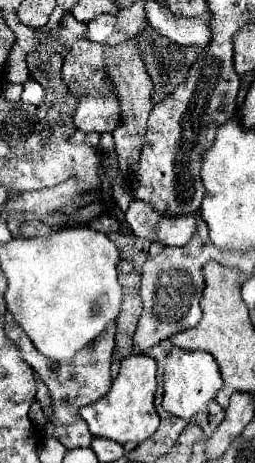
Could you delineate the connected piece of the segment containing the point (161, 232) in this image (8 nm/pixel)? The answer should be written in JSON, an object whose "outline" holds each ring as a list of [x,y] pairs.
{"outline":[[[196,215],[192,217],[168,217],[160,219],[156,229],[156,241],[164,247],[184,247],[196,231]]]}

